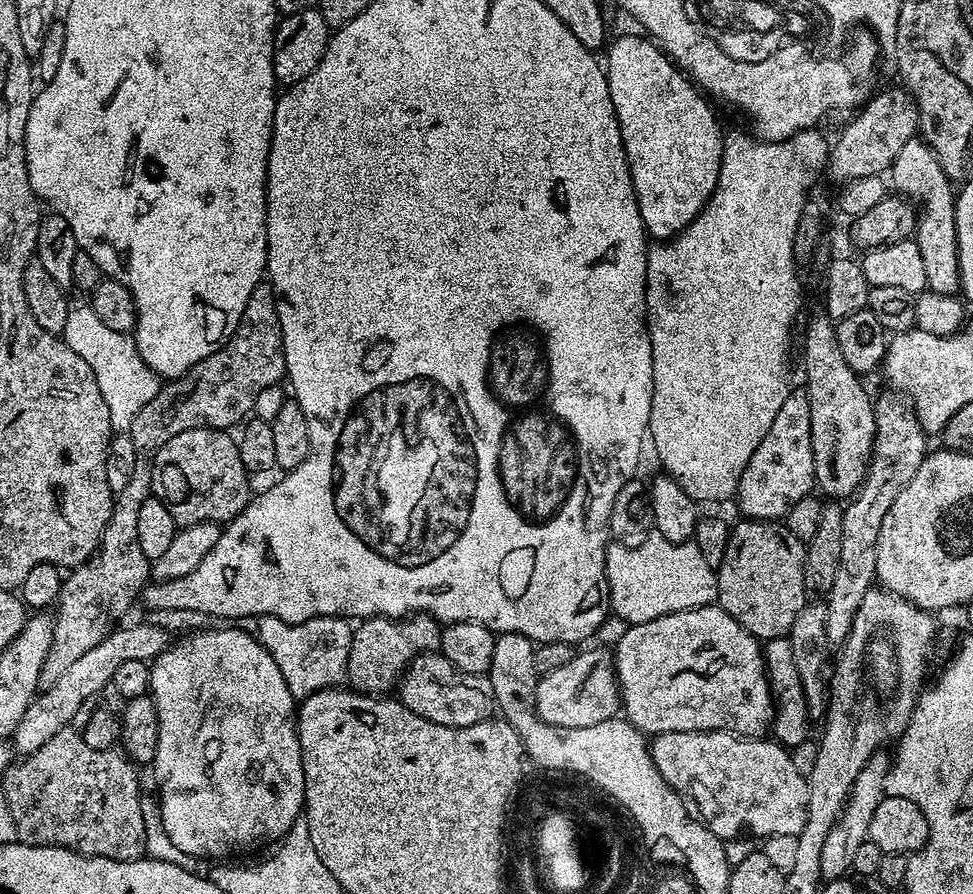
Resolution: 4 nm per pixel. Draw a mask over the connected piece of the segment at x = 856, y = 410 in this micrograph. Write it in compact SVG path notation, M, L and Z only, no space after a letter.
M819 314L808 324L808 329L804 332L804 384L803 391L808 394L810 402L810 446L814 450L814 474L816 475L815 487L819 489L825 497L831 498L836 502L844 502L855 496L860 489L860 483L864 481L864 475L868 473L868 463L872 457L872 443L874 442L874 430L876 429L876 410L874 407L873 397L868 397L868 392L864 389L861 377L854 370L850 370L850 366L846 366L846 358L842 358L842 350L838 350L838 338L836 337L836 325L829 320L827 315Z

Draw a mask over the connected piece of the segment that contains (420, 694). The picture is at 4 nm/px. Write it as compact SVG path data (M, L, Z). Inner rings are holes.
M421 652L409 662L398 681L398 699L418 714L418 718L451 728L465 728L491 720L497 711L494 686L490 686L487 675L466 674L439 652Z

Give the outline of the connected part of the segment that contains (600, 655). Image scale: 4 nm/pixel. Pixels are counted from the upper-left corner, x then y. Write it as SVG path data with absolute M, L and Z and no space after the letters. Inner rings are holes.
M592 648L589 652L577 651L575 656L561 666L559 670L550 670L543 673L536 682L536 712L541 720L550 726L559 728L589 728L598 726L598 722L613 719L621 711L620 685L616 682L614 656L604 648Z

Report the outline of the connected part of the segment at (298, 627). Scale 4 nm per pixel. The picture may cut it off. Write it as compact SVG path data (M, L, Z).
M262 616L256 624L257 639L277 662L292 696L297 700L322 689L337 687L347 679L353 627L345 617L316 616L304 623L290 624L273 616Z

